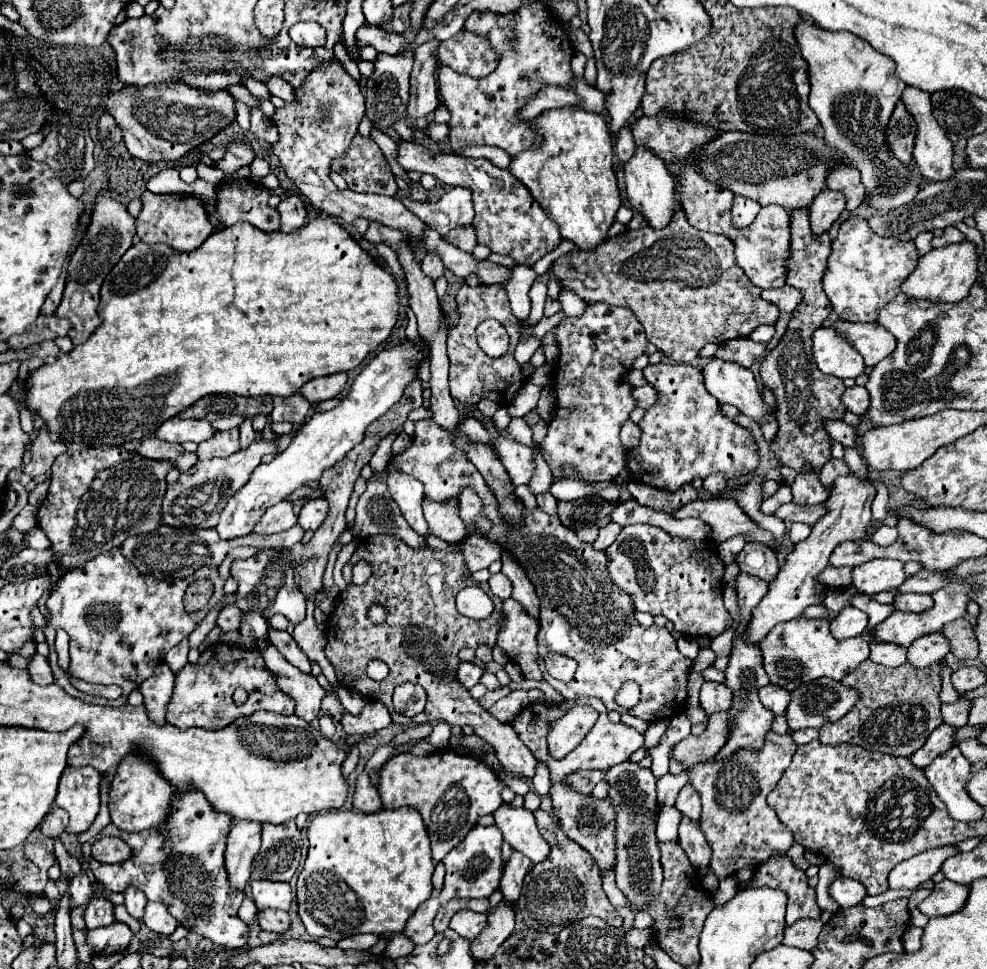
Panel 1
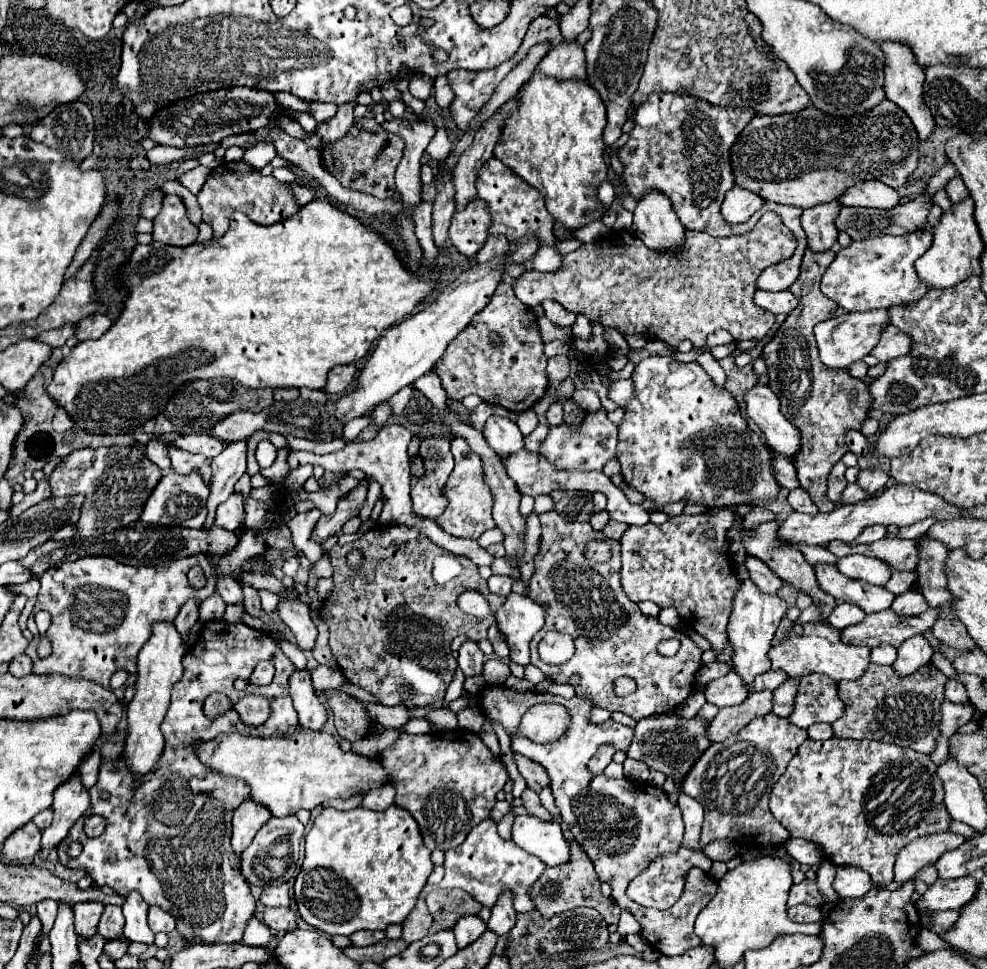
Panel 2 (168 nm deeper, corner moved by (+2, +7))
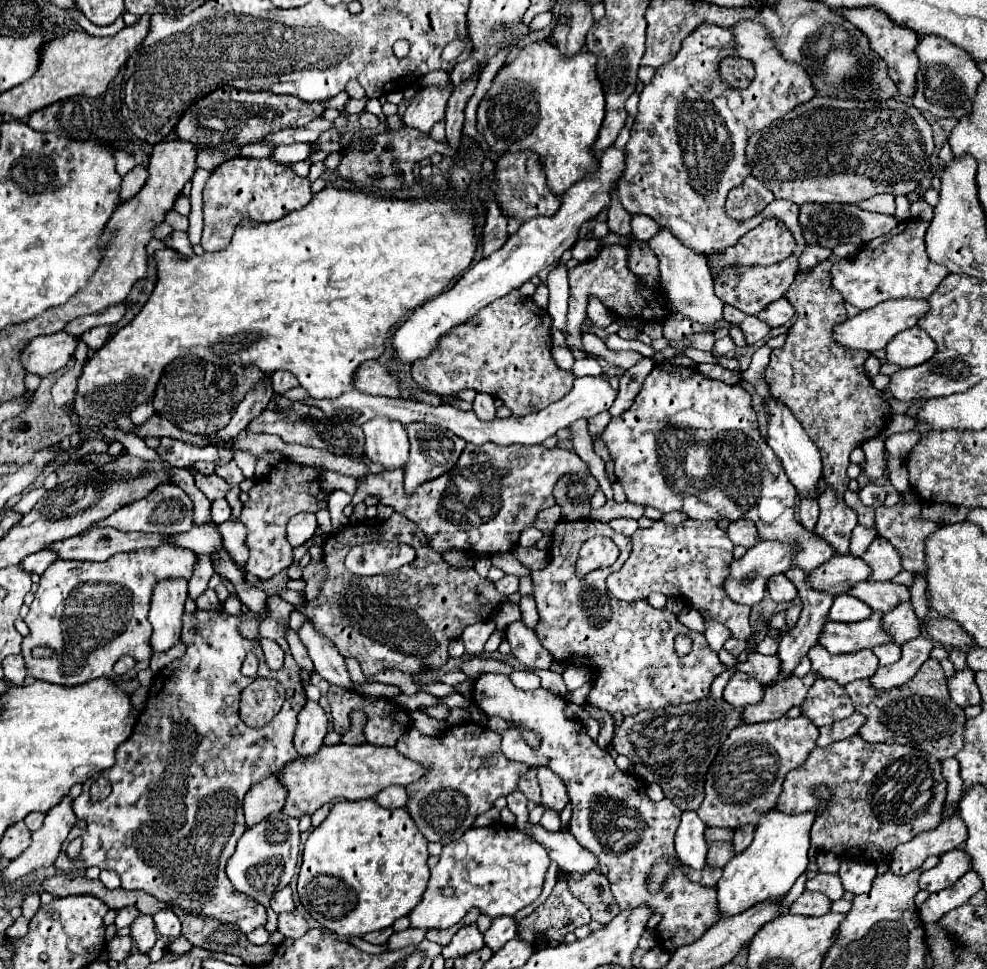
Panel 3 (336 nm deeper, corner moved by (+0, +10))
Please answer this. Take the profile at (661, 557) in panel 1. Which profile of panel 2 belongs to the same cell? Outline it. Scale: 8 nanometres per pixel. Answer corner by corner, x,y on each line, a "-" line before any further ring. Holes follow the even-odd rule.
713,508
697,516
673,516
665,524
645,524
645,526
629,526
629,530
621,538
621,588
629,600
653,600
659,606
675,606
683,620
693,616
693,628
701,636
711,642
711,648
721,652
727,644
727,622
733,612
735,592
739,590
737,578
733,574
733,566
729,562
729,530
733,528
733,510
729,508

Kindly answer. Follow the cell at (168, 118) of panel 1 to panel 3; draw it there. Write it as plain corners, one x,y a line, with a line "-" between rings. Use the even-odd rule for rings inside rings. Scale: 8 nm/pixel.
221,87
189,107
181,121
177,123
177,139
191,141
199,147
213,147
219,143
237,143
247,145
251,141
263,139
267,133
275,133
287,127
303,127
317,119
325,111
325,105
319,101
305,103
291,95
275,95
269,91
241,91
235,87

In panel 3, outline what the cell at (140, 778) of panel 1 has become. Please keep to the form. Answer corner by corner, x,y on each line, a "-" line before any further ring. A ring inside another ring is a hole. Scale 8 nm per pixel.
169,579
159,581
153,591
149,623
153,625
151,647
153,653
163,653
181,641
183,607
187,599
187,581

